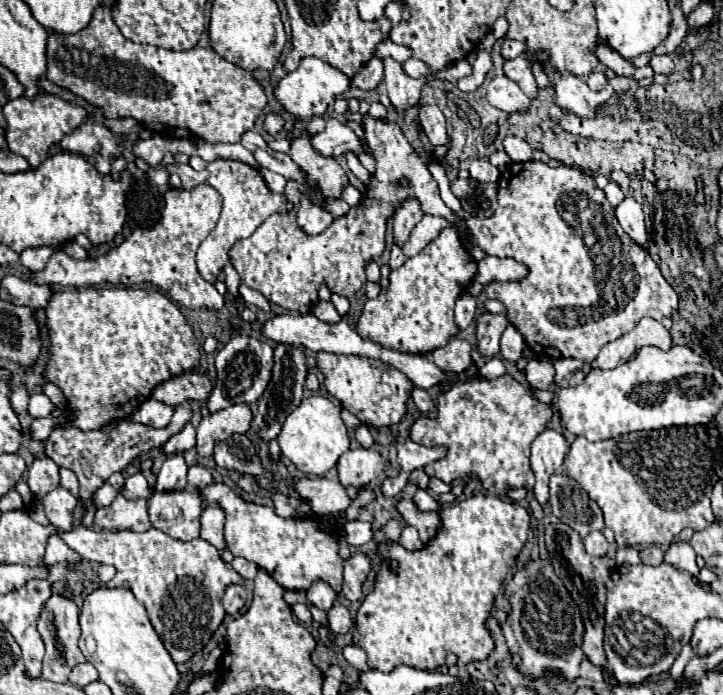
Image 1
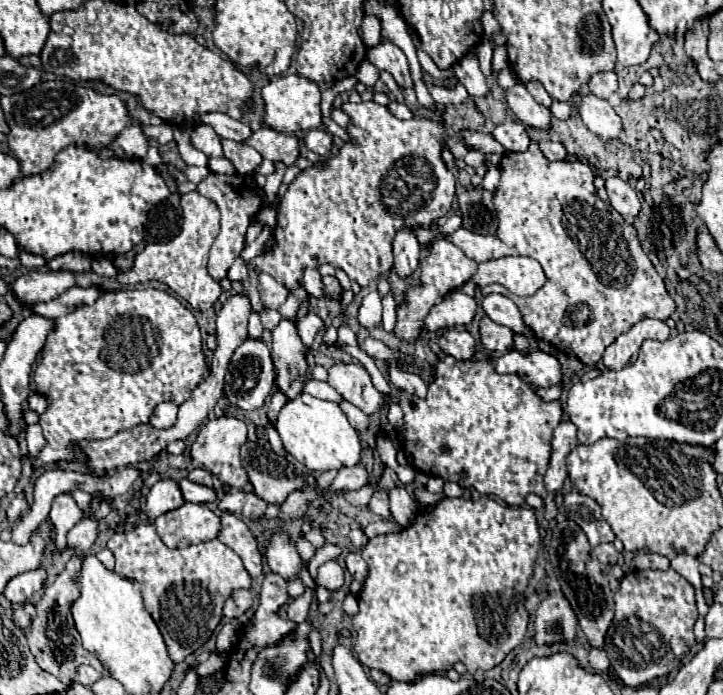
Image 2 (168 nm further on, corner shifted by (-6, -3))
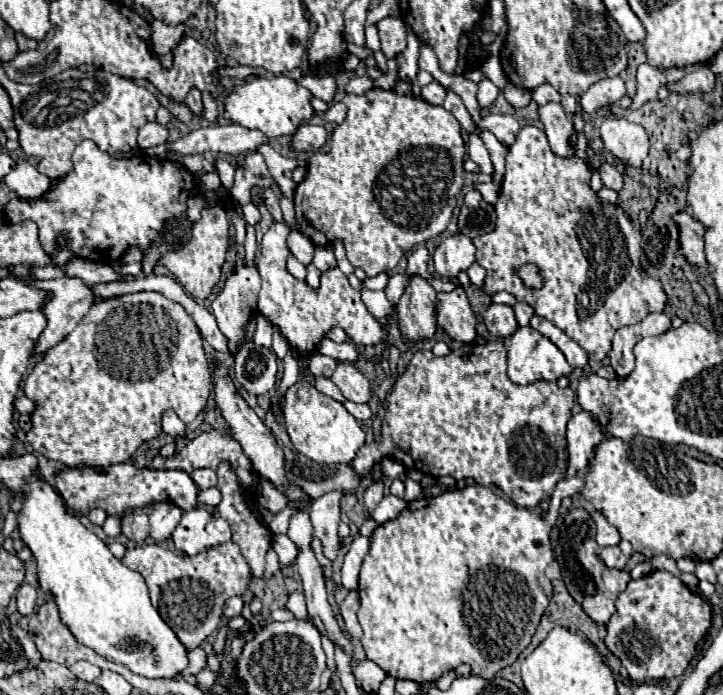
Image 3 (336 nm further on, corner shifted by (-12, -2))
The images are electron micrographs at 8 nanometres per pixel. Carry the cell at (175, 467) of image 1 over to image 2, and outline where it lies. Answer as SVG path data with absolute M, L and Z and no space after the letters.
M164 478L156 482L146 496L146 516L150 522L154 522L158 514L180 508L182 504L184 504L184 496L180 492L178 482L172 478Z

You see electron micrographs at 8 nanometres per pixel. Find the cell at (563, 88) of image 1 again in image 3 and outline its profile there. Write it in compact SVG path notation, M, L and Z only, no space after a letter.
M610 115L606 121L602 121L600 133L604 147L614 157L618 157L634 169L642 167L644 159L648 157L648 135L644 127Z

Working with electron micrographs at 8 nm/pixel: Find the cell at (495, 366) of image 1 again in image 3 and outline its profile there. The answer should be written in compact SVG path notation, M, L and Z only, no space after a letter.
M530 325L518 327L508 339L508 377L516 385L528 385L534 381L556 381L558 377L568 377L574 367L566 361L564 353L544 335L540 335Z

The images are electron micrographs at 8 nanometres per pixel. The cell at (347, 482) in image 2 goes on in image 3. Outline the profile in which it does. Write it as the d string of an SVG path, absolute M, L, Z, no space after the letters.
M330 491L318 499L312 501L310 519L314 525L314 537L322 541L324 555L334 561L340 551L340 539L338 539L338 523L340 523L340 491Z

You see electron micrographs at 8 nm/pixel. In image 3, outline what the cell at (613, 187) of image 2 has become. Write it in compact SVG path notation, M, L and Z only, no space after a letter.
M602 163L598 167L598 173L600 173L600 179L604 183L604 187L608 189L614 189L614 191L620 191L624 181L622 181L622 175L616 171L616 167L612 167L610 163Z

